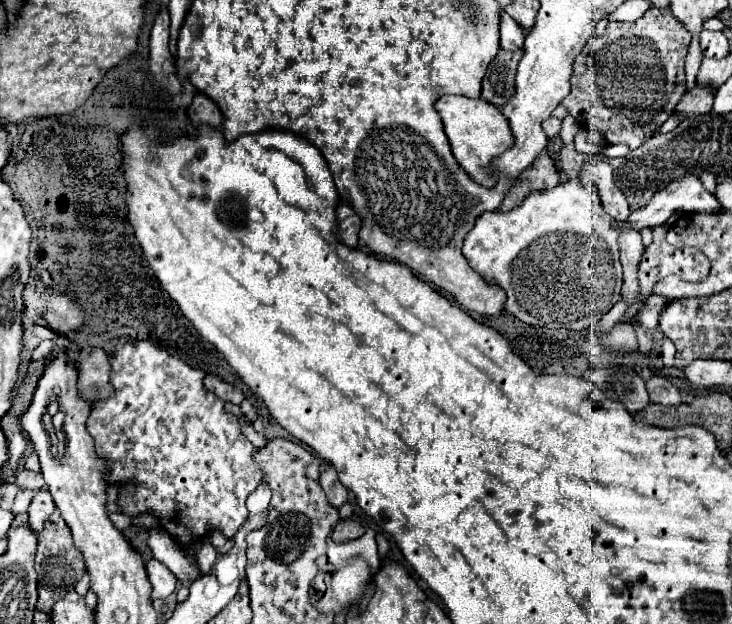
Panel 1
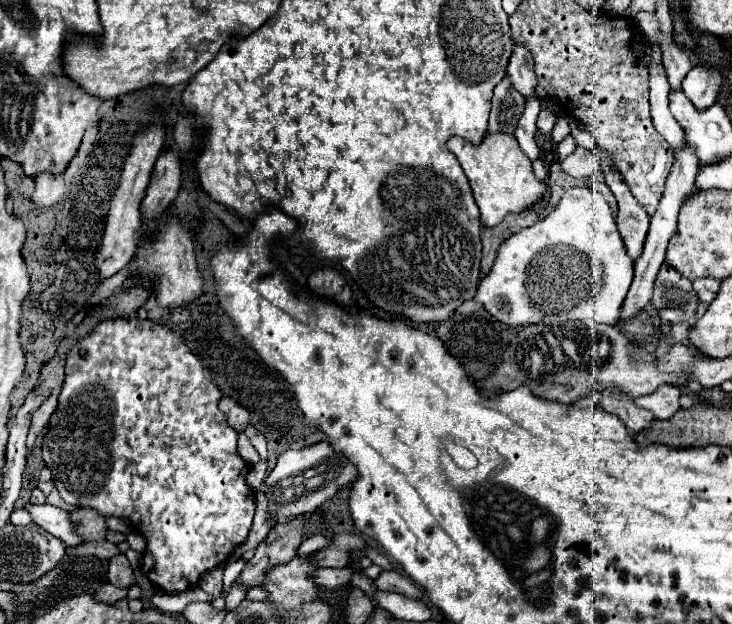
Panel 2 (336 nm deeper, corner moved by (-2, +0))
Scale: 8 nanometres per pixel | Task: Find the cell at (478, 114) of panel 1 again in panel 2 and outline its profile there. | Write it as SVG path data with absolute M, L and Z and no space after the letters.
M488 134L482 144L474 146L464 138L452 136L448 140L448 150L456 154L468 184L472 188L472 196L480 208L480 224L494 226L502 222L508 214L518 214L526 208L532 208L544 194L546 184L536 180L532 172L532 164L528 156L518 148L514 136L508 134Z

